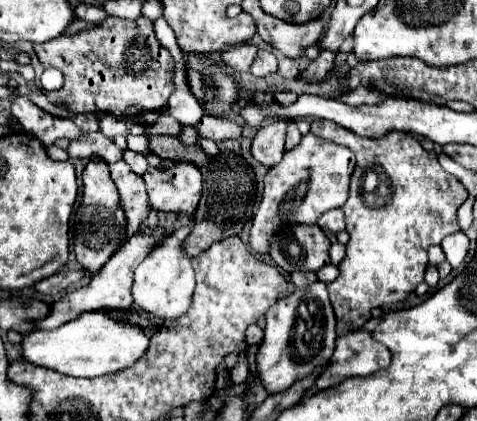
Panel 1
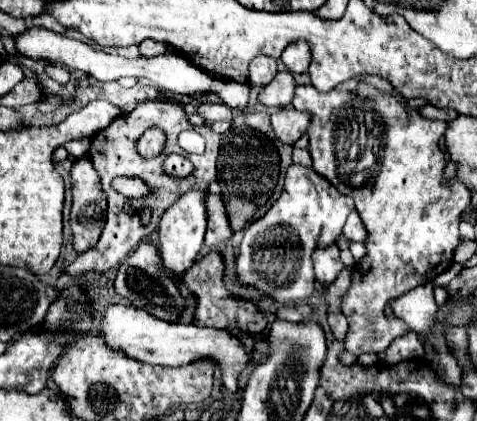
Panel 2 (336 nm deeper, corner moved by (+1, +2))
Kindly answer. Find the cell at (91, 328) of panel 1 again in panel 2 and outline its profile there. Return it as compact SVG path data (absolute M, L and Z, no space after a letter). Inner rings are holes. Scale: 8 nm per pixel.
M109 305L103 311L99 337L105 341L105 345L111 351L121 351L129 359L149 363L149 365L179 367L203 357L211 357L223 369L223 385L231 393L237 391L239 375L245 371L249 363L249 355L245 353L241 341L231 331L183 325L183 323L167 323L167 321L155 319L145 309L137 309L133 305Z

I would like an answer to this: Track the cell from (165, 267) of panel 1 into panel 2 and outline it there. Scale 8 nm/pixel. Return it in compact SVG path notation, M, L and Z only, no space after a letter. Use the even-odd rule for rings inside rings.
M205 191L185 193L161 217L159 231L157 231L157 249L159 249L159 255L163 259L165 271L169 271L173 275L183 275L185 271L189 271L189 267L193 265L195 257L199 255L199 251L203 247L203 235L205 235L205 227L207 227L207 215L205 215L203 201L201 201L203 193Z

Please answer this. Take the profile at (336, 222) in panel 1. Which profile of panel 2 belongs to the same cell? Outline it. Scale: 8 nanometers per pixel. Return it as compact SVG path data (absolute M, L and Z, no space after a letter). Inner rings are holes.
M351 211L351 215L347 217L347 223L343 227L343 235L349 241L365 241L367 239L367 231L363 229L363 223L355 211Z

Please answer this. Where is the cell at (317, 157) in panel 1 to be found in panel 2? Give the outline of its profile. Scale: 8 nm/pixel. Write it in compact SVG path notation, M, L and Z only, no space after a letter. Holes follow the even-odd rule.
M293 163L287 169L281 197L261 219L245 229L237 257L241 283L253 285L277 301L309 297L315 287L311 251L333 243L341 235L343 221L353 209L353 199L341 195L325 177L311 167Z

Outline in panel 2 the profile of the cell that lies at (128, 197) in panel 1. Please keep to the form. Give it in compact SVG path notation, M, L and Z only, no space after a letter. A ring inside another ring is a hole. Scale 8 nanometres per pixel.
M135 249L125 259L125 265L119 267L117 279L115 279L115 289L121 297L129 299L131 305L135 305L139 309L147 309L153 317L169 321L169 323L177 321L177 317L185 305L185 299L177 291L175 279L171 277L171 273L167 273L163 269L163 265L159 265L157 249Z

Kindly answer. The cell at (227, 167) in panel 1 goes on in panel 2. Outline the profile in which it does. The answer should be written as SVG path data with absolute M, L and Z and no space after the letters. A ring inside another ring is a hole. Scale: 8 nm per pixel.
M261 113L261 125L231 125L223 135L217 157L217 183L221 187L231 231L243 229L249 219L259 219L279 197L287 167L291 165L291 149L291 145L277 141L271 123L267 121L267 113Z

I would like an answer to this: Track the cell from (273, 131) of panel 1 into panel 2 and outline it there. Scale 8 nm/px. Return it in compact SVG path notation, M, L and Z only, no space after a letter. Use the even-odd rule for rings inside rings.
M281 109L271 115L271 125L281 143L293 145L307 131L309 117L297 109Z

